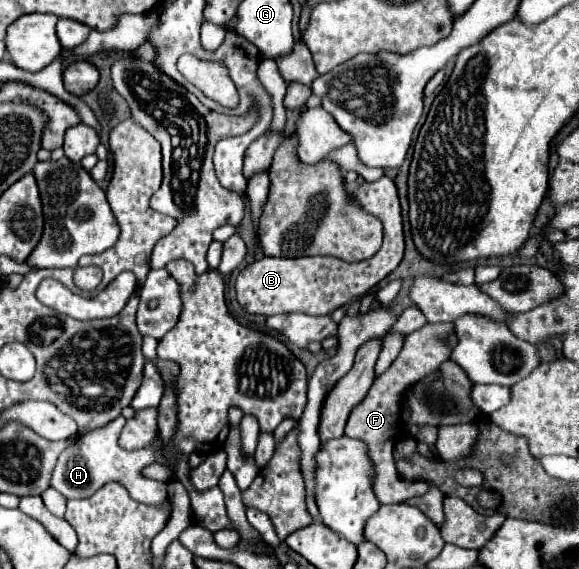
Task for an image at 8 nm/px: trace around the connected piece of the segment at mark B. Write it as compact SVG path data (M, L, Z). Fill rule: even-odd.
M383 176L377 182L365 182L353 192L357 204L361 204L369 214L377 216L385 228L383 248L365 262L343 262L331 256L309 256L309 258L261 258L249 264L237 282L239 302L247 312L311 312L311 314L331 314L335 308L349 304L351 300L367 294L377 286L387 274L391 274L405 252L403 218L397 186L391 178Z

